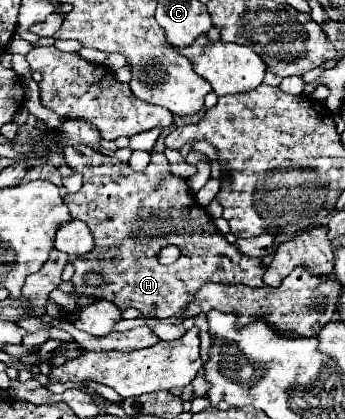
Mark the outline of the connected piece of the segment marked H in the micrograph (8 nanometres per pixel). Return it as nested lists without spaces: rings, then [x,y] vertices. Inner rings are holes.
[[[88,146],[65,147],[65,160],[73,171],[82,173],[84,185],[78,193],[66,195],[64,203],[74,219],[86,221],[94,237],[94,249],[92,253],[84,255],[84,259],[72,259],[72,255],[64,255],[56,249],[52,251],[48,263],[44,263],[38,273],[30,275],[24,283],[26,287],[22,289],[22,295],[30,301],[32,315],[40,317],[40,311],[44,311],[44,297],[48,297],[62,283],[60,275],[68,263],[72,263],[76,269],[72,277],[76,293],[106,299],[120,309],[134,307],[142,311],[144,317],[154,319],[166,319],[180,313],[204,283],[264,287],[262,275],[266,265],[262,259],[248,257],[240,253],[236,245],[230,245],[226,237],[218,233],[206,211],[204,231],[184,231],[184,227],[188,227],[186,219],[190,217],[190,209],[194,205],[190,185],[186,179],[176,177],[170,171],[164,153],[153,151],[150,155],[150,162],[144,171],[132,171],[128,163],[120,162],[115,157],[102,156]],[[146,231],[150,231],[154,237],[140,235]],[[166,245],[176,245],[182,251],[180,259],[172,265],[162,265],[158,261],[158,253]],[[88,273],[102,275],[104,283],[98,285],[98,289],[82,283],[82,275]]]

